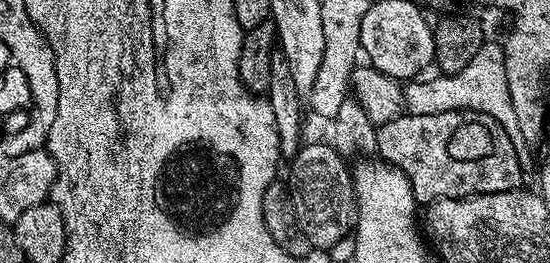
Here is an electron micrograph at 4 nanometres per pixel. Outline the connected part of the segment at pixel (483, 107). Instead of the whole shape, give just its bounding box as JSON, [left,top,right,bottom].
[404,43,531,171]

